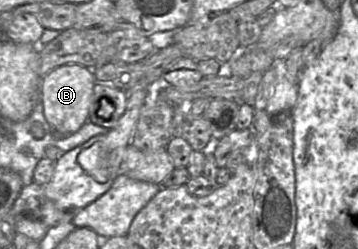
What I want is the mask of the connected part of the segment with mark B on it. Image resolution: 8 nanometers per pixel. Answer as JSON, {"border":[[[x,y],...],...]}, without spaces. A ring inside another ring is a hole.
{"border":[[[79,64],[59,66],[42,77],[40,82],[40,99],[47,122],[63,136],[77,132],[88,120],[88,112],[97,83],[92,72]]]}

